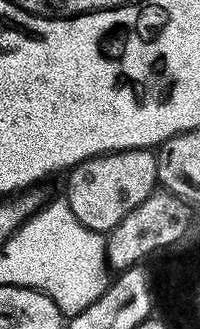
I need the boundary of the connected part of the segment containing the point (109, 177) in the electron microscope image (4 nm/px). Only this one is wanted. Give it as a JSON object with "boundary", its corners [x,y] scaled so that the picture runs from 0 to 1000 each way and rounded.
{"boundary":[[[755,456],[575,459],[435,483],[335,523],[340,590],[330,608],[390,675],[435,699],[535,708],[575,696],[730,599],[785,578],[780,474]]]}

